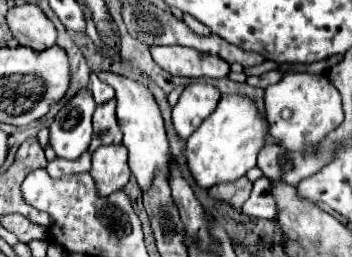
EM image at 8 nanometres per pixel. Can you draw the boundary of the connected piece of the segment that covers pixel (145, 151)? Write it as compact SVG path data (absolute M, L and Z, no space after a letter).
M97 71L97 75L115 89L117 119L119 119L119 127L123 131L123 145L129 149L129 167L131 167L131 173L135 175L139 187L143 191L149 191L153 185L153 179L159 173L163 173L165 177L169 175L169 165L171 165L171 151L169 151L169 141L165 135L161 111L153 99L153 95L149 93L149 89L143 87L141 83L119 77L111 71L109 73Z

